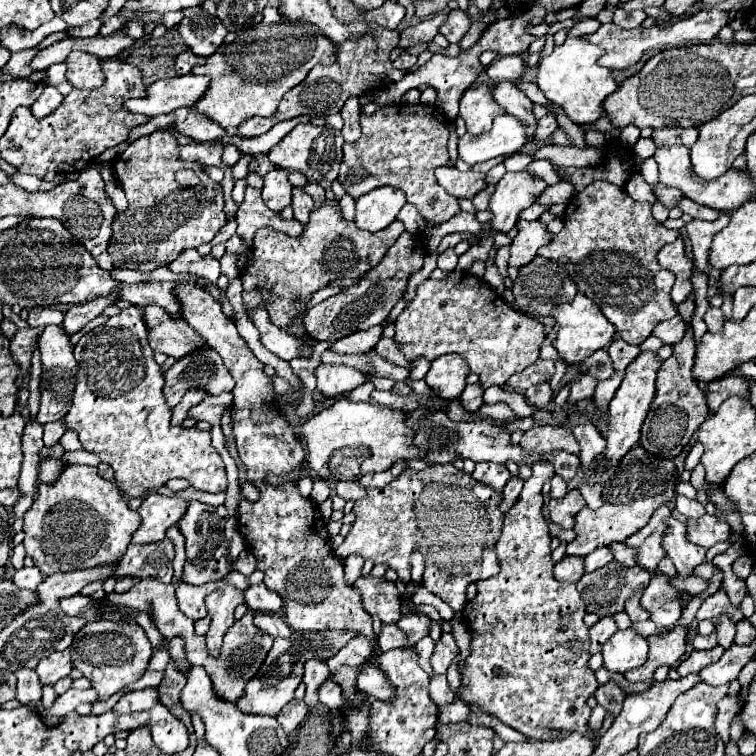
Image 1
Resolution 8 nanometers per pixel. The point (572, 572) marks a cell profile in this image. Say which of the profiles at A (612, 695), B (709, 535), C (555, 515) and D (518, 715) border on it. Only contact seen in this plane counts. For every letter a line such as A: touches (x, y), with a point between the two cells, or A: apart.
A: apart
B: apart
C: apart
D: touches (559, 580)

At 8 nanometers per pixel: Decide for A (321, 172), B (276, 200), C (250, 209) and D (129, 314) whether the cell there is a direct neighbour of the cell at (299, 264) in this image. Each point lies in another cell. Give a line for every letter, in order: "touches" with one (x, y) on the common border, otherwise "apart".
A: apart
B: apart
C: touches (279, 231)
D: apart

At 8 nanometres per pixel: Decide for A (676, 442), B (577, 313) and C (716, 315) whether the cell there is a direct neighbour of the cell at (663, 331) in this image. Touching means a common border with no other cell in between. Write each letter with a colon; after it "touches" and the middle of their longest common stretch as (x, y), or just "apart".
A: touches (685, 330)
B: apart
C: apart

